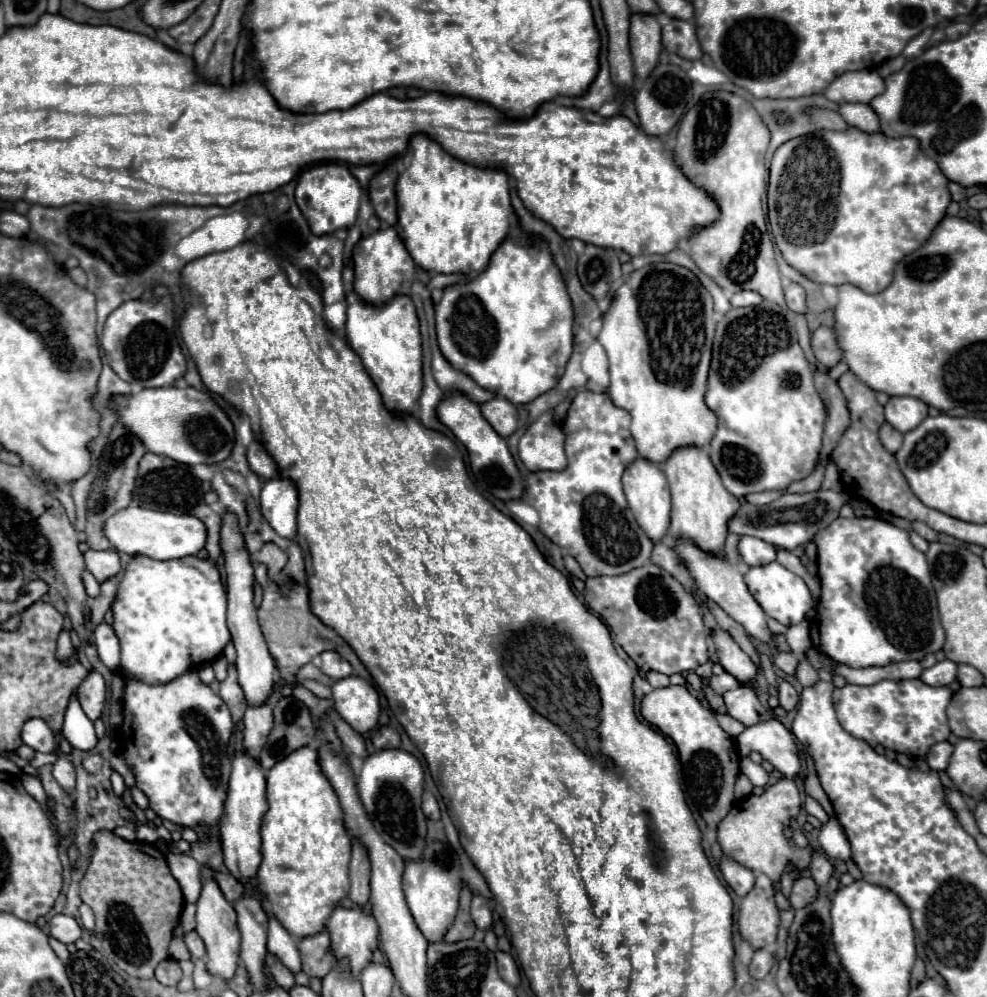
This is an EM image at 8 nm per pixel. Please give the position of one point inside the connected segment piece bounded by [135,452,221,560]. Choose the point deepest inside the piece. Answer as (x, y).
(165, 485)

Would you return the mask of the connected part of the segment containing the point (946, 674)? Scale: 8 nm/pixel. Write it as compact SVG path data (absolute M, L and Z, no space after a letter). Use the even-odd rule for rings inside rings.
M951 660L937 662L933 668L923 670L923 674L919 678L923 682L927 682L929 686L949 686L957 678L957 664Z

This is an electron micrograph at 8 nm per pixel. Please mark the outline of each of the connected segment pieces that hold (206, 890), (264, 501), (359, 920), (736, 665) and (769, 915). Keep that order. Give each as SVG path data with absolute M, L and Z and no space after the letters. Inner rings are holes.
M203 866L201 870L201 896L197 900L197 934L203 938L205 946L207 946L207 970L215 976L219 976L221 980L229 980L235 974L237 968L237 960L239 960L239 942L241 942L241 934L237 930L237 912L233 908L231 902L225 900L217 880L215 880L215 870L209 866Z
M275 476L261 490L261 514L283 538L293 540L297 530L297 488L291 480Z
M335 908L329 922L327 922L327 932L331 934L331 954L335 962L347 960L349 962L349 974L357 978L361 970L373 960L373 950L377 950L379 944L379 926L371 914L365 914L361 908Z
M713 628L713 636L711 636L715 648L717 648L717 656L719 656L719 664L725 668L725 672L729 672L731 676L739 678L739 682L743 686L751 686L757 678L757 666L755 662L737 646L737 642L719 628Z
M757 876L755 888L743 898L737 914L737 926L741 938L745 938L751 948L765 948L775 944L779 914L773 900L771 880L767 876Z

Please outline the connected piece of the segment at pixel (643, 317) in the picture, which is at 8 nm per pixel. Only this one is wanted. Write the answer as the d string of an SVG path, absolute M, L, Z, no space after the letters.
M653 262L621 284L597 336L609 358L609 398L631 414L639 458L663 464L683 446L709 446L717 416L705 404L713 346L713 300L697 276L671 262Z

